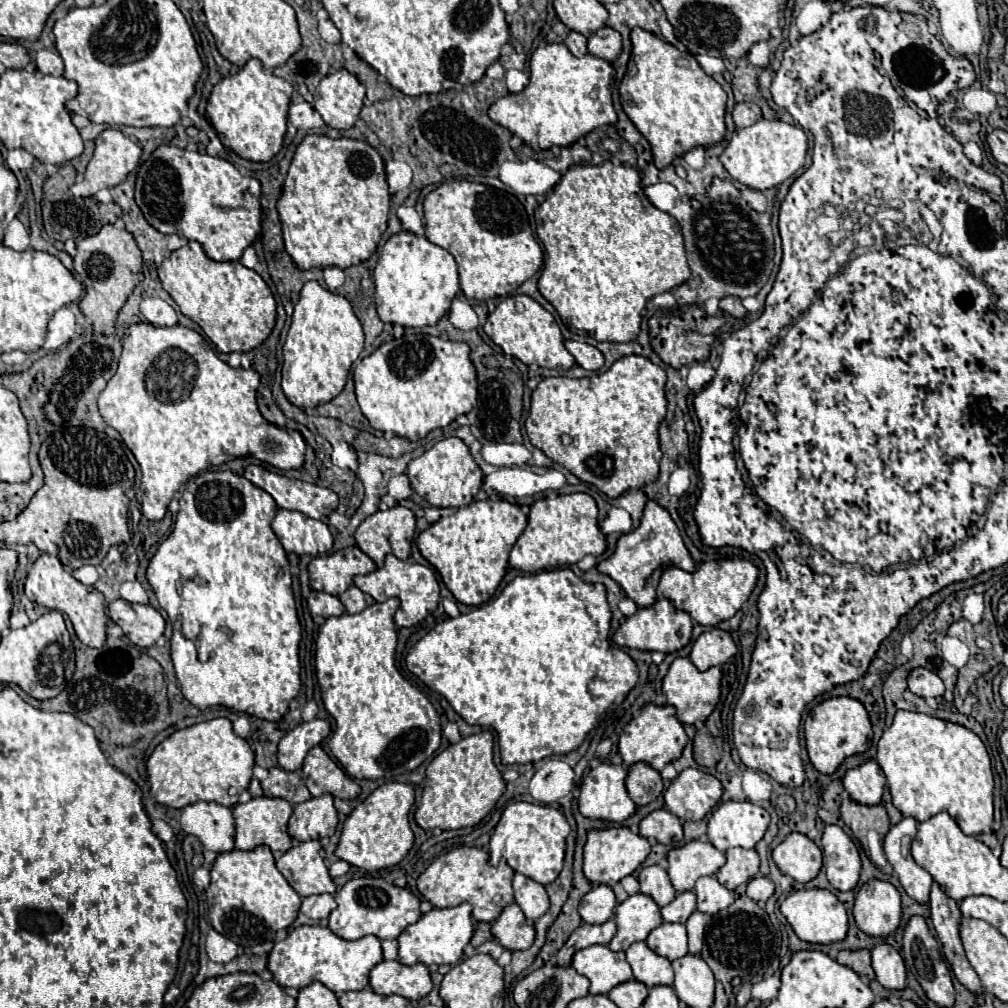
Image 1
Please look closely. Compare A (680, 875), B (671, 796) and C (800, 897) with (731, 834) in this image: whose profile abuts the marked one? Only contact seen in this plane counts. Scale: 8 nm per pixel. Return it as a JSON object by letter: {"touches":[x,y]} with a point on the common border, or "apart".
{"A":{"touches":[714,845]},"B":{"touches":[715,806]},"C":"apart"}

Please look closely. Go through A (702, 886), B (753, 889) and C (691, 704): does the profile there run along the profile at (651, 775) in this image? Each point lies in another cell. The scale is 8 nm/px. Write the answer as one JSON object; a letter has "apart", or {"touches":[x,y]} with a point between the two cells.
{"A":"apart","B":"apart","C":"apart"}

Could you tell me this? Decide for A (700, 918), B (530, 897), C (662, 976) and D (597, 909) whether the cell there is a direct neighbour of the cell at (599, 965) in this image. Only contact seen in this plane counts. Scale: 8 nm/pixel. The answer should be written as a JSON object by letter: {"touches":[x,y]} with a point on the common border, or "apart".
{"A":"apart","B":"apart","C":{"touches":[628,964]},"D":"apart"}

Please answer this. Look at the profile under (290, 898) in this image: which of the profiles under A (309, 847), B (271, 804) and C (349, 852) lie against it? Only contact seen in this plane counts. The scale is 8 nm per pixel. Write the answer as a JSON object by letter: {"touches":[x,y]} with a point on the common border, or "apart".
{"A":{"touches":[286,879]},"B":{"touches":[256,847]},"C":"apart"}

